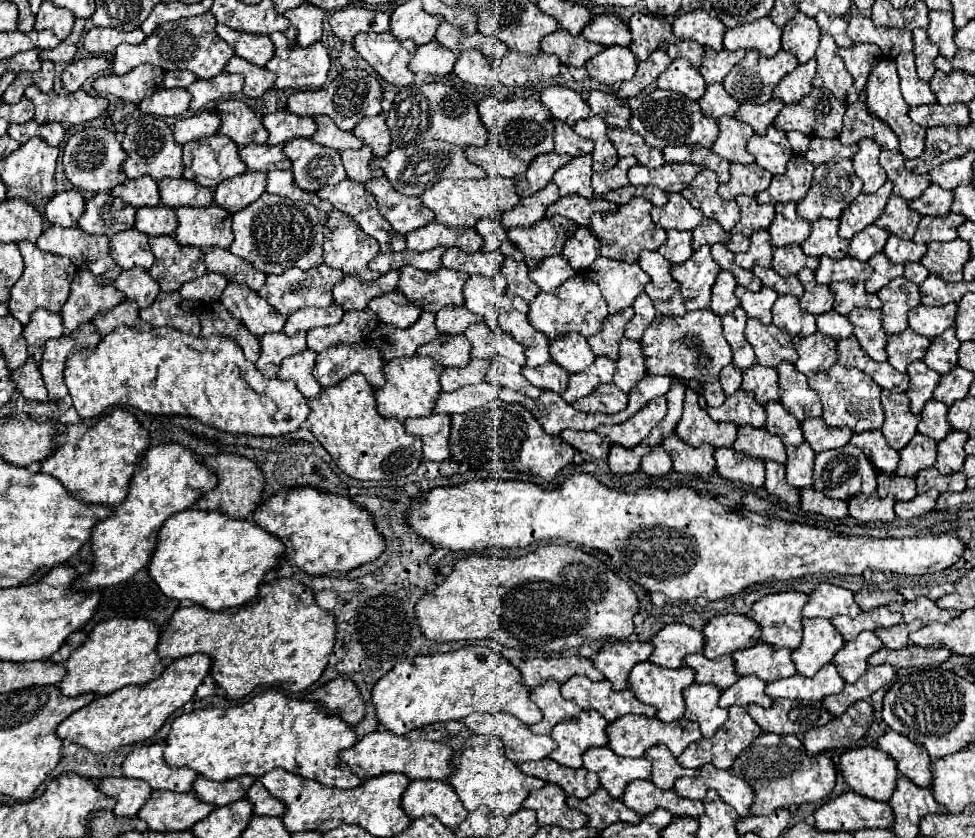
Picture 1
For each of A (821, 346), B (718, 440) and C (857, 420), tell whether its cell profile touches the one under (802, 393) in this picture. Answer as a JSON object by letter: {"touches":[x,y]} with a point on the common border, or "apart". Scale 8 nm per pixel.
{"A":{"touches":[799,371]},"B":"apart","C":{"touches":[817,394]}}

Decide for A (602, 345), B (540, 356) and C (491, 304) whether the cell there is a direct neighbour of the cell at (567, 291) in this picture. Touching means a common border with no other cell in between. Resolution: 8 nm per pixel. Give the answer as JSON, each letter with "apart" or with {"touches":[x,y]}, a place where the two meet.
{"A":{"touches":[599,329]},"B":{"touches":[533,325]},"C":"apart"}

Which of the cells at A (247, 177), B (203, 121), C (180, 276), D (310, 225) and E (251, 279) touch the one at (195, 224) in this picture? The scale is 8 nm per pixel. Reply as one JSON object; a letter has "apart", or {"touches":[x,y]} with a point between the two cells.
{"A":{"touches":[223,207]},"B":"apart","C":{"touches":[186,246]},"D":{"touches":[232,232]},"E":{"touches":[216,246]}}

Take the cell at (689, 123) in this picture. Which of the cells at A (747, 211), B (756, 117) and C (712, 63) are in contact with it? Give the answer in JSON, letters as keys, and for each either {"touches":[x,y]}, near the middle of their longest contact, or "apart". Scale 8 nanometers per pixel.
{"A":"apart","B":"apart","C":"apart"}

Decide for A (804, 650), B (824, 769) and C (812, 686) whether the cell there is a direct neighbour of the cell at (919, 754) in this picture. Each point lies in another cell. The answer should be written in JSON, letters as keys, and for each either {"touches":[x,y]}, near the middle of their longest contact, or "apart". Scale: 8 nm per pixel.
{"A":"apart","B":"apart","C":"apart"}

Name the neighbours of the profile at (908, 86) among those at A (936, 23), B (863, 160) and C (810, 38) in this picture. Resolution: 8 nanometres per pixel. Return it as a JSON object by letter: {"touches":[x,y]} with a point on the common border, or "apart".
{"A":"apart","B":"apart","C":"apart"}

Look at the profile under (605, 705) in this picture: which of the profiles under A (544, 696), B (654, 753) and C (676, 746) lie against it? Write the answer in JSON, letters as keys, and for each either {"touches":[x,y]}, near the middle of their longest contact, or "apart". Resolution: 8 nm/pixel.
{"A":{"touches":[568,699]},"B":"apart","C":{"touches":[632,713]}}

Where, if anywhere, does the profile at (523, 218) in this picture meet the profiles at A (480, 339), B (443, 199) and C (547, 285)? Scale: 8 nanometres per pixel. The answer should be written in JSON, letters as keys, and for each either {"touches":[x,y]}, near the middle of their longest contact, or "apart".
{"A":"apart","B":{"touches":[511,207]},"C":"apart"}

